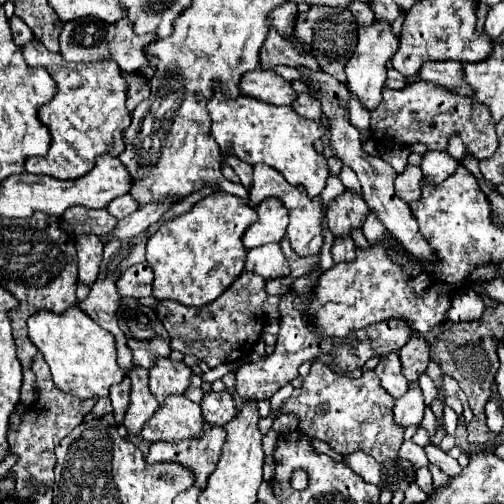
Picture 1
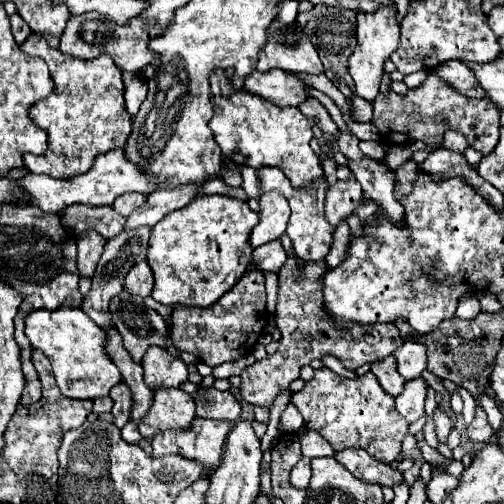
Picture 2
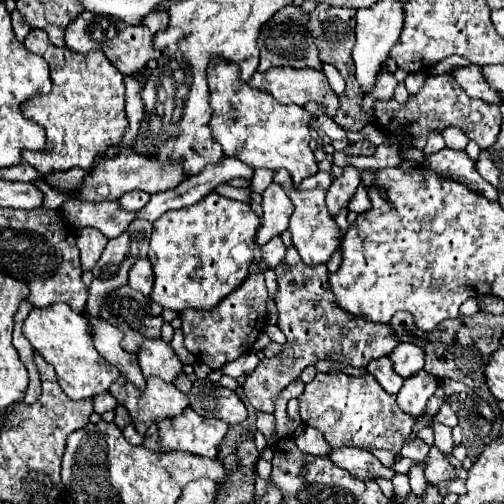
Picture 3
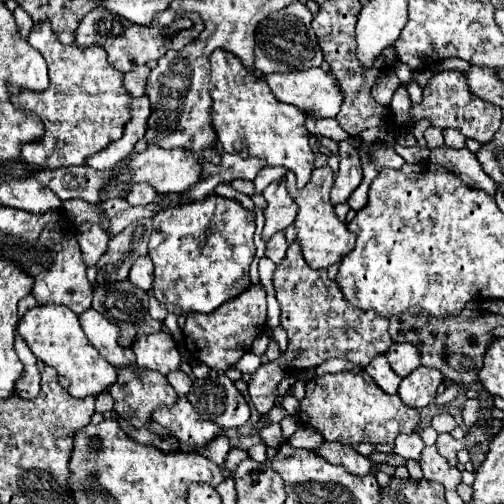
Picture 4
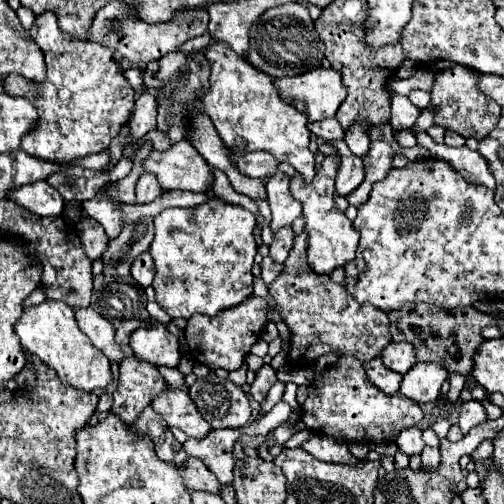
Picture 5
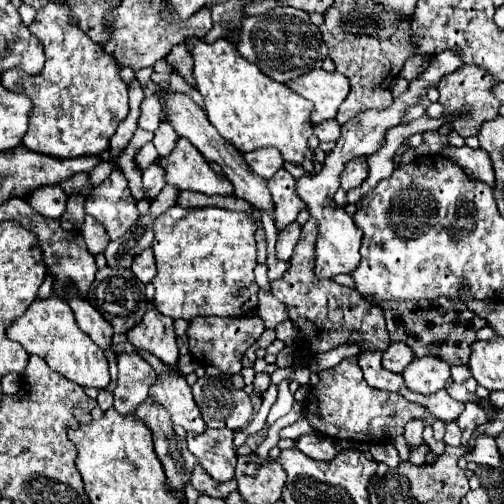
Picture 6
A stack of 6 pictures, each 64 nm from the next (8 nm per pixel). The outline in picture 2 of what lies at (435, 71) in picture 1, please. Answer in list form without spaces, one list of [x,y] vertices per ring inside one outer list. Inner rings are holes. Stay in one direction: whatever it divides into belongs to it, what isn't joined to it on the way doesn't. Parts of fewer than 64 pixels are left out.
[[[448,60],[436,66],[436,74],[440,74],[440,78],[444,78],[464,96],[484,98],[484,90],[480,88],[480,84],[476,84],[476,76],[472,76],[472,68],[460,64],[460,60]]]

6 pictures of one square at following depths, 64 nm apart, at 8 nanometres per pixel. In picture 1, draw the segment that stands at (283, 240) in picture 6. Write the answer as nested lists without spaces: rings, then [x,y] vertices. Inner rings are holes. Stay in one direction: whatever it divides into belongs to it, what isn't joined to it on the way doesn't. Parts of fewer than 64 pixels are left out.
[[[266,244],[260,248],[248,250],[246,270],[262,274],[266,280],[282,278],[290,274],[290,266],[288,266],[286,256],[282,254],[280,244]]]

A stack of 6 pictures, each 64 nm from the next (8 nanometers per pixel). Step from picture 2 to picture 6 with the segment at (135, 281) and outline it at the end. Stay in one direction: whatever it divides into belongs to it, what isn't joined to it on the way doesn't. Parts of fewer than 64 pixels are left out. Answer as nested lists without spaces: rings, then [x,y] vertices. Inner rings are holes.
[[[146,248],[144,252],[140,252],[136,256],[136,260],[132,262],[132,272],[136,274],[136,278],[144,284],[150,284],[152,278],[156,276],[156,264],[154,264],[154,254],[152,248]]]

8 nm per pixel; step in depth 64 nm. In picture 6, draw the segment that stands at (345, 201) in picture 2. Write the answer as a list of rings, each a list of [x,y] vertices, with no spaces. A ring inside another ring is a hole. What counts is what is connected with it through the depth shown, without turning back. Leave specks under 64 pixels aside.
[[[352,158],[342,172],[342,188],[348,192],[358,188],[368,178],[368,162],[366,158]]]

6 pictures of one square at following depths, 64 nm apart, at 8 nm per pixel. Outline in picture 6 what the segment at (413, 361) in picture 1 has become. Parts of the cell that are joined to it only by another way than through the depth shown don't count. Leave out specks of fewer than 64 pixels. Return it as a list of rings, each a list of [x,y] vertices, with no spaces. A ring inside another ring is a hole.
[[[392,342],[382,356],[382,366],[390,372],[402,374],[412,360],[414,360],[414,352],[404,342]]]

